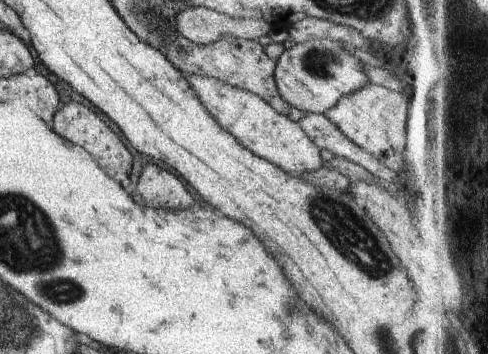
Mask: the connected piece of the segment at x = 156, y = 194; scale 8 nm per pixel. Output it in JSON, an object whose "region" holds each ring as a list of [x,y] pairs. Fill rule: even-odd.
{"region":[[[147,164],[143,168],[131,196],[133,196],[133,202],[141,206],[169,208],[169,210],[189,208],[195,202],[187,186],[173,172],[157,164]]]}

